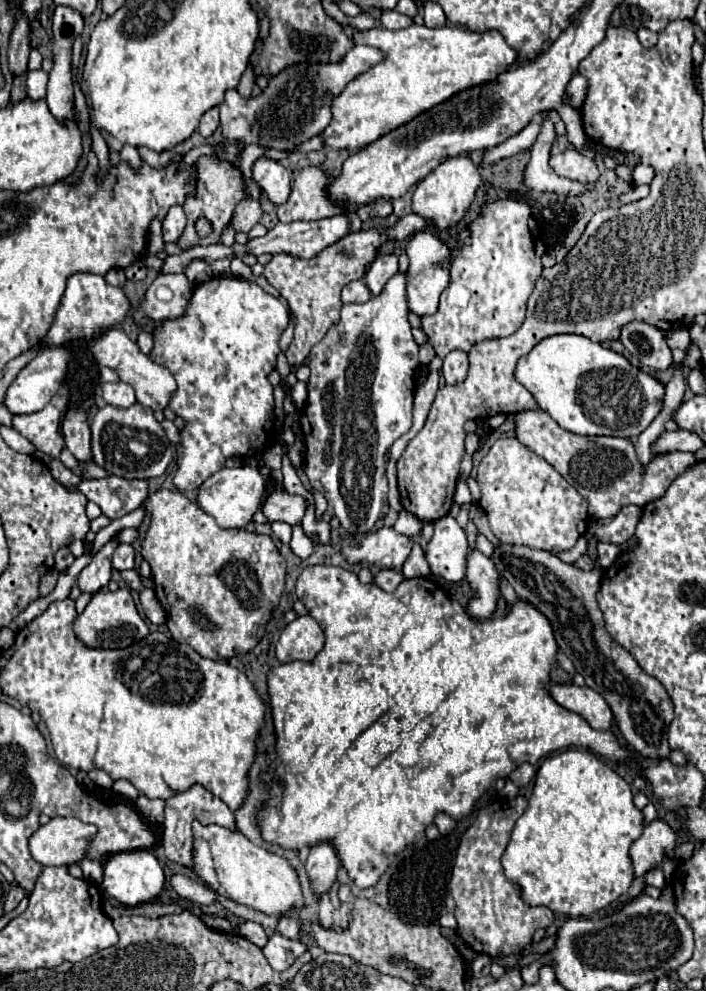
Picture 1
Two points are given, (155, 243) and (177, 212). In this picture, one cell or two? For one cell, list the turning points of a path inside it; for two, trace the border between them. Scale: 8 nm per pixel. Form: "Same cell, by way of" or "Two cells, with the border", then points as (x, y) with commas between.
Two cells, with the border (162, 223), (162, 234), (165, 243)

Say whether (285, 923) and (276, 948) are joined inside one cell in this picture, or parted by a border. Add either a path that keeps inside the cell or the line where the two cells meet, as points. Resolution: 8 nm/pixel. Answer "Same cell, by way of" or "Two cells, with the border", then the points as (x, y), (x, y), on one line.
Two cells, with the border (276, 932), (280, 933), (282, 936), (285, 936), (286, 938), (289, 938), (290, 940), (299, 941), (301, 939)

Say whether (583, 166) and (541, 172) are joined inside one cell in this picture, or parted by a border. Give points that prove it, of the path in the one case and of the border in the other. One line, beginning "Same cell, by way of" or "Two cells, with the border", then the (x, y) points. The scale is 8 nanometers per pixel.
Two cells, with the border (554, 151), (549, 159), (549, 165), (558, 176), (593, 185)

